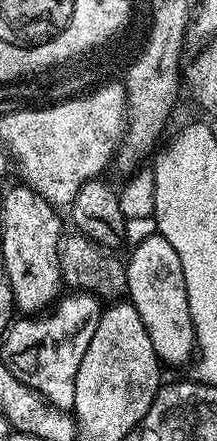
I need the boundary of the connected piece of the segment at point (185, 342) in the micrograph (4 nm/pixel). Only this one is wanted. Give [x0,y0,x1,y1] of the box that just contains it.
[126,234,196,365]

